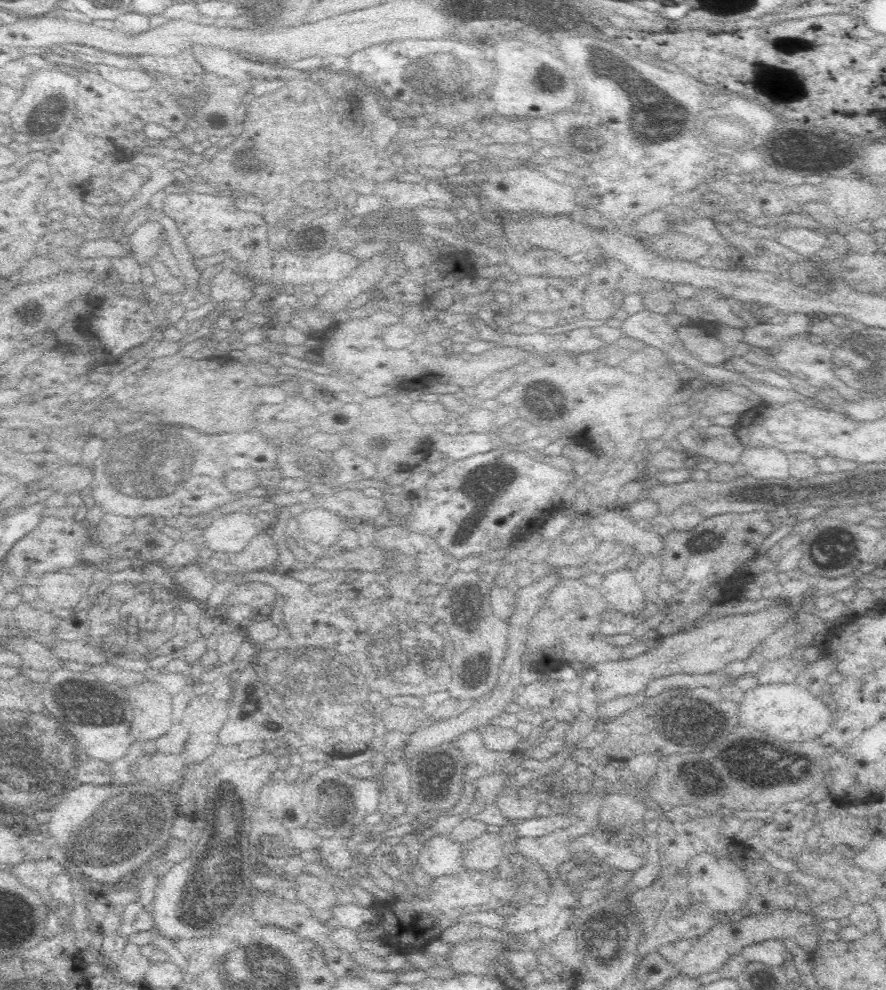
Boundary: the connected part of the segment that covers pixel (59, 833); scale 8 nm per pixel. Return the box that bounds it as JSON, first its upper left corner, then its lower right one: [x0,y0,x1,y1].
[50,784,106,844]

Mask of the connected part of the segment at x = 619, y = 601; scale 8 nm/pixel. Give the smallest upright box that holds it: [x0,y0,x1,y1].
[600,570,646,616]

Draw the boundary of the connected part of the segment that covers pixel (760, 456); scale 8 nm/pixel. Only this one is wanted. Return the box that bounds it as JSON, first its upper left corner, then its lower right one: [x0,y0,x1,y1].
[740,448,788,479]

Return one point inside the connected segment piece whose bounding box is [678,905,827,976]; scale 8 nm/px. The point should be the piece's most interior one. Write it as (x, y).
(711, 951)

